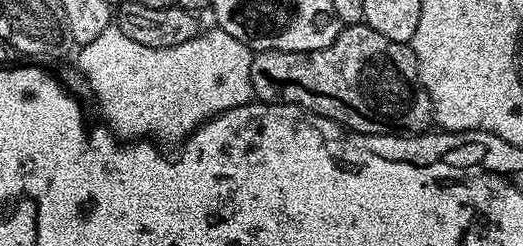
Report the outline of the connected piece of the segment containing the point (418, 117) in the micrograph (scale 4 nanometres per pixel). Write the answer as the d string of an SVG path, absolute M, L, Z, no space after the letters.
M364 22L344 26L340 30L339 36L329 45L325 45L325 49L317 49L316 51L260 51L252 54L251 80L256 100L264 103L288 103L294 107L303 107L306 111L339 123L346 127L348 132L357 135L421 135L430 128L427 126L432 126L433 123L429 93L424 89L423 82L419 79L419 62L414 51L406 43L389 41L389 37L381 37L381 33L377 33L377 29L367 26Z

